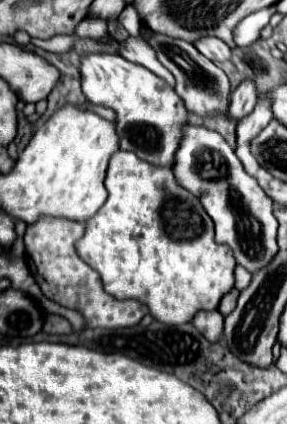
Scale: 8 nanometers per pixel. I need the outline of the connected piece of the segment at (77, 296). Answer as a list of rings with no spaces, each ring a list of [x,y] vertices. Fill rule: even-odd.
[[[41,218],[37,224],[27,228],[27,266],[35,276],[35,282],[39,284],[41,292],[49,300],[65,308],[79,310],[87,318],[89,328],[127,328],[139,324],[139,320],[147,314],[147,306],[139,300],[117,300],[103,290],[101,276],[93,268],[89,268],[75,252],[75,242],[83,234],[85,224],[59,218]]]

